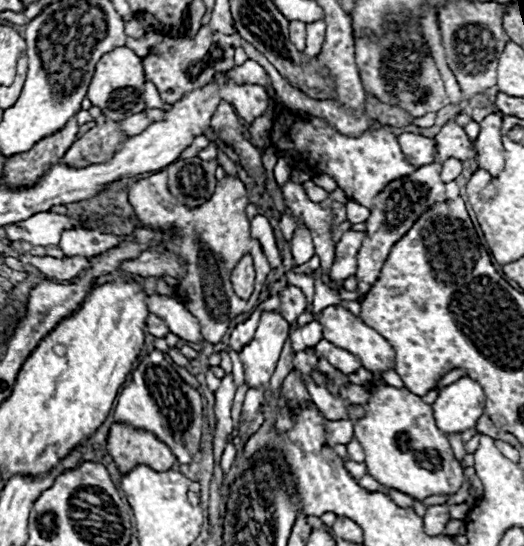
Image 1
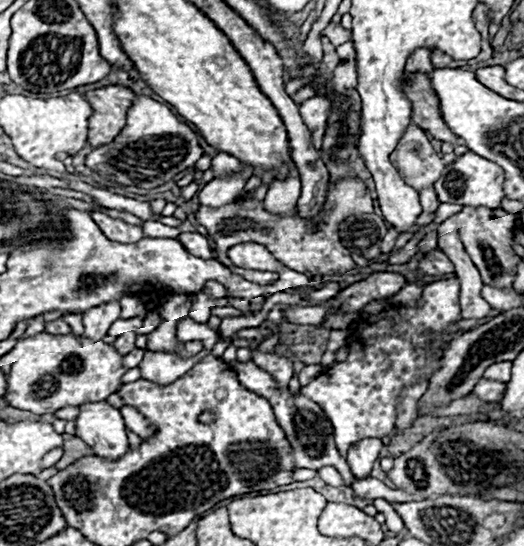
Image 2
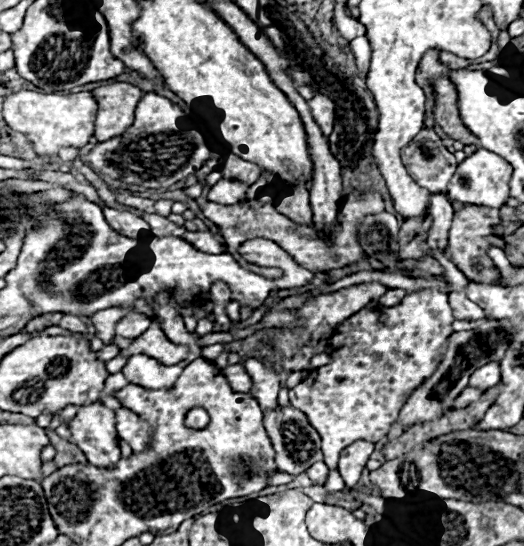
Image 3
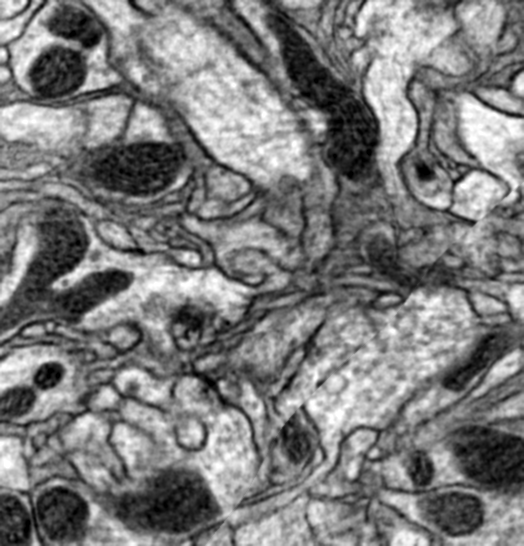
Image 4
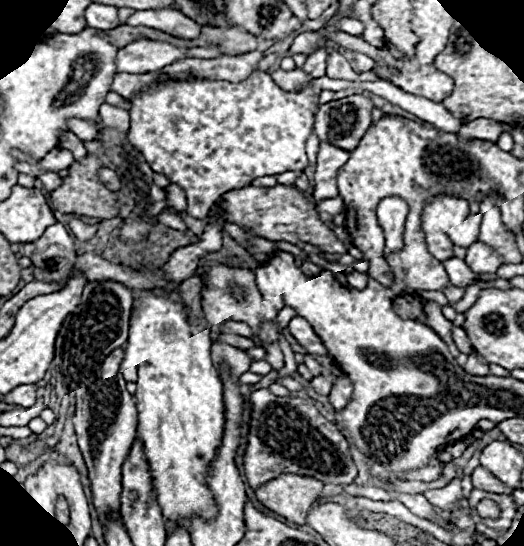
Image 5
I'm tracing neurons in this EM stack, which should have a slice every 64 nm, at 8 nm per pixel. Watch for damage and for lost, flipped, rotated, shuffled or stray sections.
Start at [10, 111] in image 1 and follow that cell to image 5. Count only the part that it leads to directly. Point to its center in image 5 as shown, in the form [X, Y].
[45, 83]

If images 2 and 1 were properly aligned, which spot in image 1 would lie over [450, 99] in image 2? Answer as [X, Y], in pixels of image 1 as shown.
[35, 125]

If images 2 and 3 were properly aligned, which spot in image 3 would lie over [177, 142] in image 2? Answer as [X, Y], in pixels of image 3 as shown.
[187, 139]

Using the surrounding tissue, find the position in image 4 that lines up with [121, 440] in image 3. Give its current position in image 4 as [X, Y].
[113, 454]

